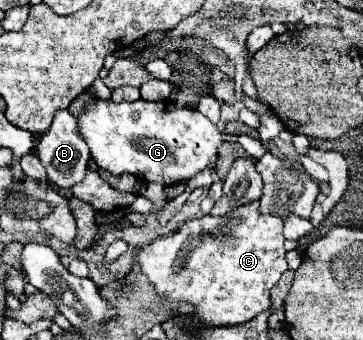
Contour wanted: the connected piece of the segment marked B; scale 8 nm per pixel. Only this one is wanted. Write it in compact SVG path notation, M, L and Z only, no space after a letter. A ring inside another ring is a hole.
M63 108L61 112L57 112L49 132L41 134L37 144L37 158L45 166L47 178L59 188L67 190L79 180L83 180L87 170L87 160L89 160L89 146L85 144L85 140L81 140L81 134L77 132L77 116L69 108Z

